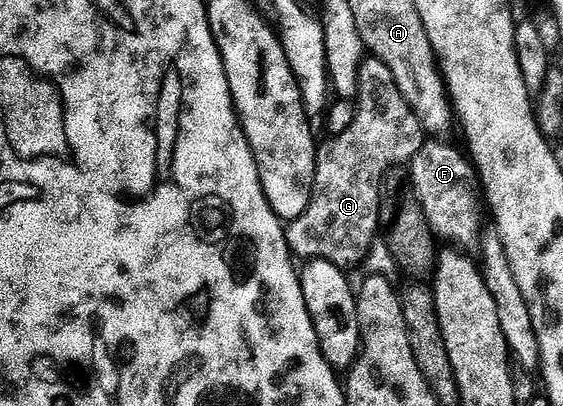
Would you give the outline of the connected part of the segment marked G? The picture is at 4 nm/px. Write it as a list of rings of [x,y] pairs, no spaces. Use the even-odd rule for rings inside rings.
[[[369,55],[361,63],[356,117],[342,134],[327,140],[317,146],[313,193],[307,209],[299,219],[288,222],[285,238],[290,254],[297,259],[302,257],[302,262],[326,261],[352,271],[368,255],[377,237],[385,176],[396,165],[408,166],[425,144],[427,134],[394,85],[391,71],[377,57]]]

